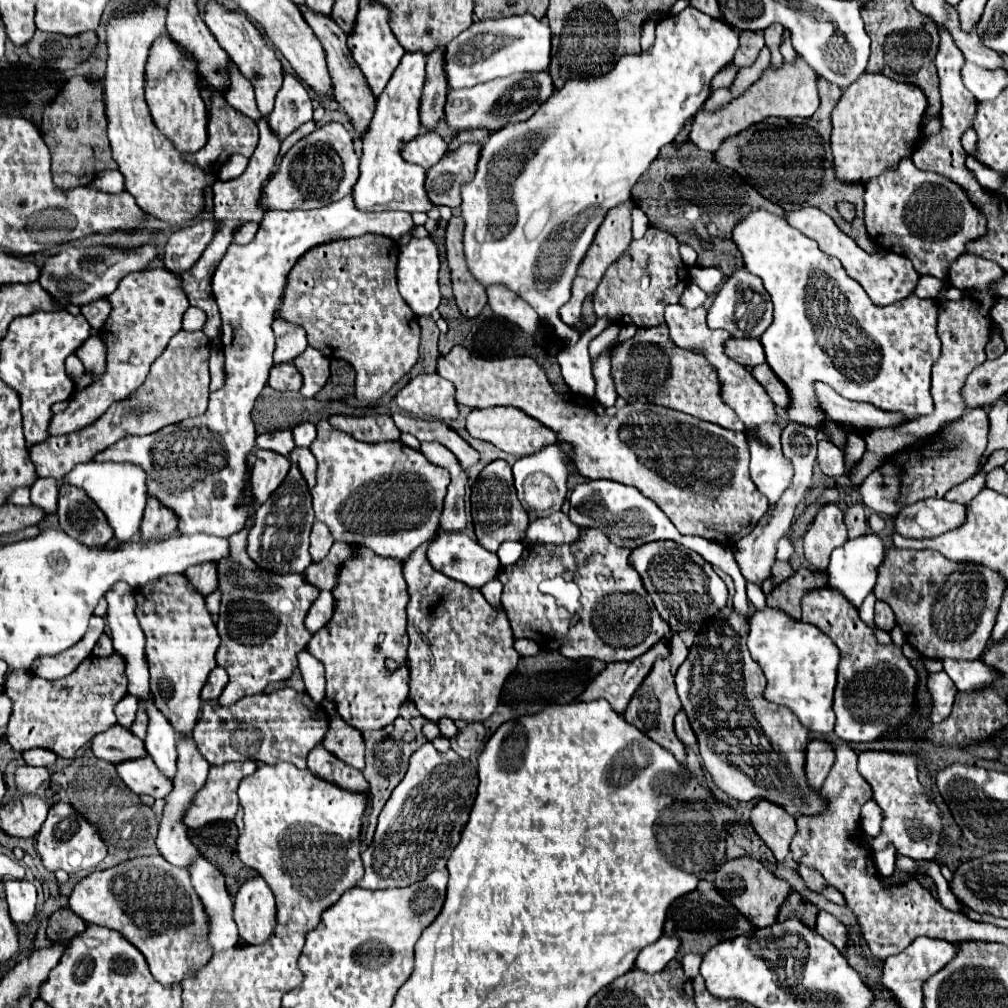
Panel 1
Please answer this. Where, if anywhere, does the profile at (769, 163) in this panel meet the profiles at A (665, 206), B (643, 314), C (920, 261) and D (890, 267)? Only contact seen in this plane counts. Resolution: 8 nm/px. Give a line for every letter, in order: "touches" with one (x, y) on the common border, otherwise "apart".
A: touches (748, 183)
B: apart
C: touches (864, 217)
D: touches (835, 224)

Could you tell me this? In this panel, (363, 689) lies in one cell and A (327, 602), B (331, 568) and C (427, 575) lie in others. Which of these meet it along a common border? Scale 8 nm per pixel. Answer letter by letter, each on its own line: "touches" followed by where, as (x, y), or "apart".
A: touches (331, 615)
B: touches (340, 566)
C: touches (406, 628)

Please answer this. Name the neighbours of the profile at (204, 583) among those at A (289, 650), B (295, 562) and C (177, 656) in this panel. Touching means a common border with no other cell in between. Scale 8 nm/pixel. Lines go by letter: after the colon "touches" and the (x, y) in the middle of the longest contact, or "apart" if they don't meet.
A: touches (216, 575)
B: apart
C: touches (192, 586)

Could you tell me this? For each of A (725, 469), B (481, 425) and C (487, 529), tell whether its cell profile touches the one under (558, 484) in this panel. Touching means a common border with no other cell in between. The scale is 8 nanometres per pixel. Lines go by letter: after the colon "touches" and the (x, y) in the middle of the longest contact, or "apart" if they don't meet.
A: touches (572, 449)
B: touches (537, 450)
C: touches (517, 495)

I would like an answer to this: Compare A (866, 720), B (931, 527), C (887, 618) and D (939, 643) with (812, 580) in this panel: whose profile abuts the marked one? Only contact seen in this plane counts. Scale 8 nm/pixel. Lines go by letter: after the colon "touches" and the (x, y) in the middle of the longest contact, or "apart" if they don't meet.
A: touches (804, 596)
B: apart
C: apart
D: apart

